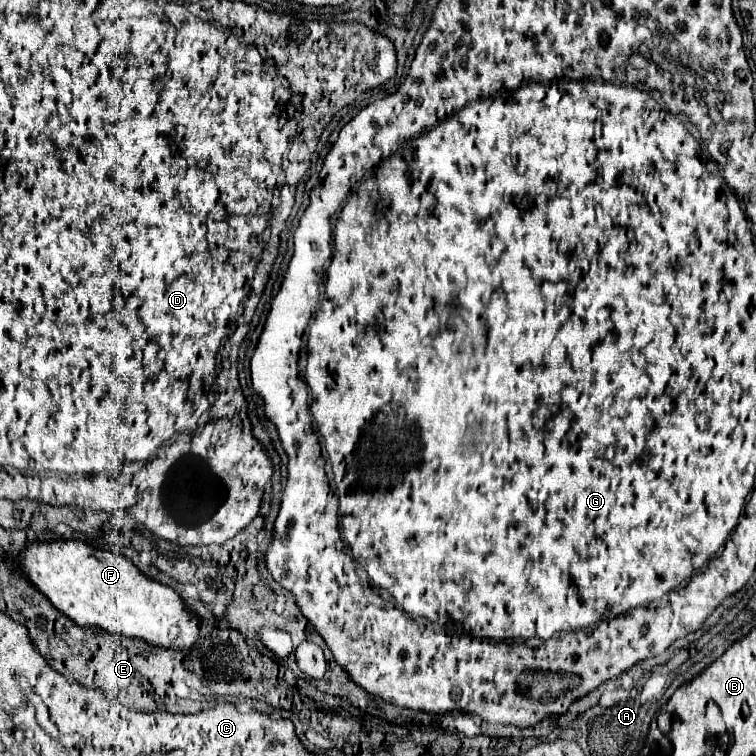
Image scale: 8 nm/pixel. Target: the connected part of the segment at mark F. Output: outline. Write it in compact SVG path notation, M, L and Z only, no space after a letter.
M83 541L33 543L23 551L15 569L23 569L27 579L81 627L95 625L173 651L191 651L199 645L203 619L185 605L175 589L143 575L123 555L97 551Z

